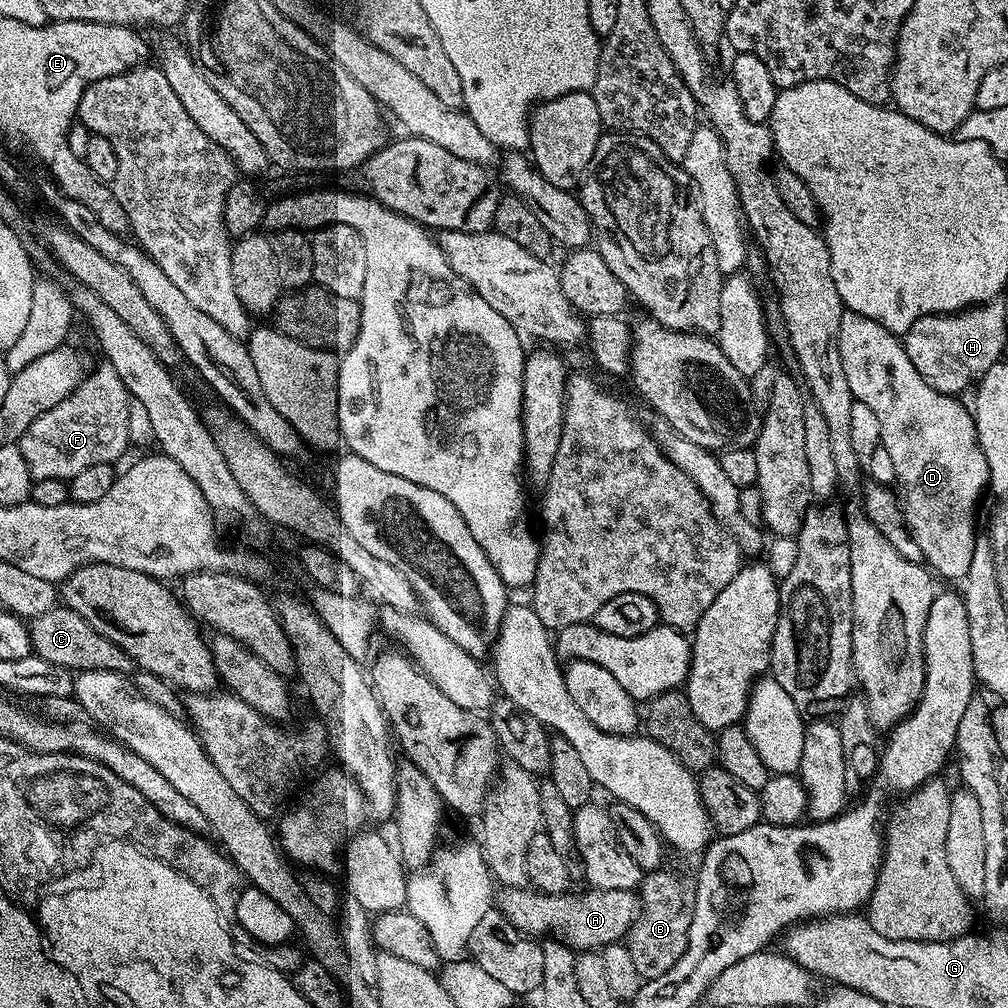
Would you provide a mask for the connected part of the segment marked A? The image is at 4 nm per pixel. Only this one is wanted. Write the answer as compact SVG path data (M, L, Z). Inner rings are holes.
M501 887L494 896L494 908L505 916L519 932L533 938L551 936L572 947L573 951L595 951L627 937L640 913L640 898L634 890L587 889L586 894L574 892L550 895L531 887Z

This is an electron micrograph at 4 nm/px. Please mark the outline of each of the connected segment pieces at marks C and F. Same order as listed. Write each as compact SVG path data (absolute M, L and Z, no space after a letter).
M63 606L51 608L46 614L31 617L26 627L33 653L46 662L53 663L54 666L67 669L72 674L86 670L110 670L121 674L133 671L134 665L130 654L114 646L110 638L102 638L102 634L98 634L98 630L94 630L94 626L90 626L90 622L82 618L82 614L74 614L74 610Z
M104 362L101 368L96 368L87 373L81 382L69 396L62 398L58 406L46 410L26 430L26 434L19 440L18 447L22 458L26 460L26 466L30 468L33 481L42 478L58 478L59 480L71 480L74 474L86 470L86 466L95 466L97 462L106 462L115 465L116 459L130 448L128 441L129 413L128 404L130 397L128 387L118 378L118 370Z

